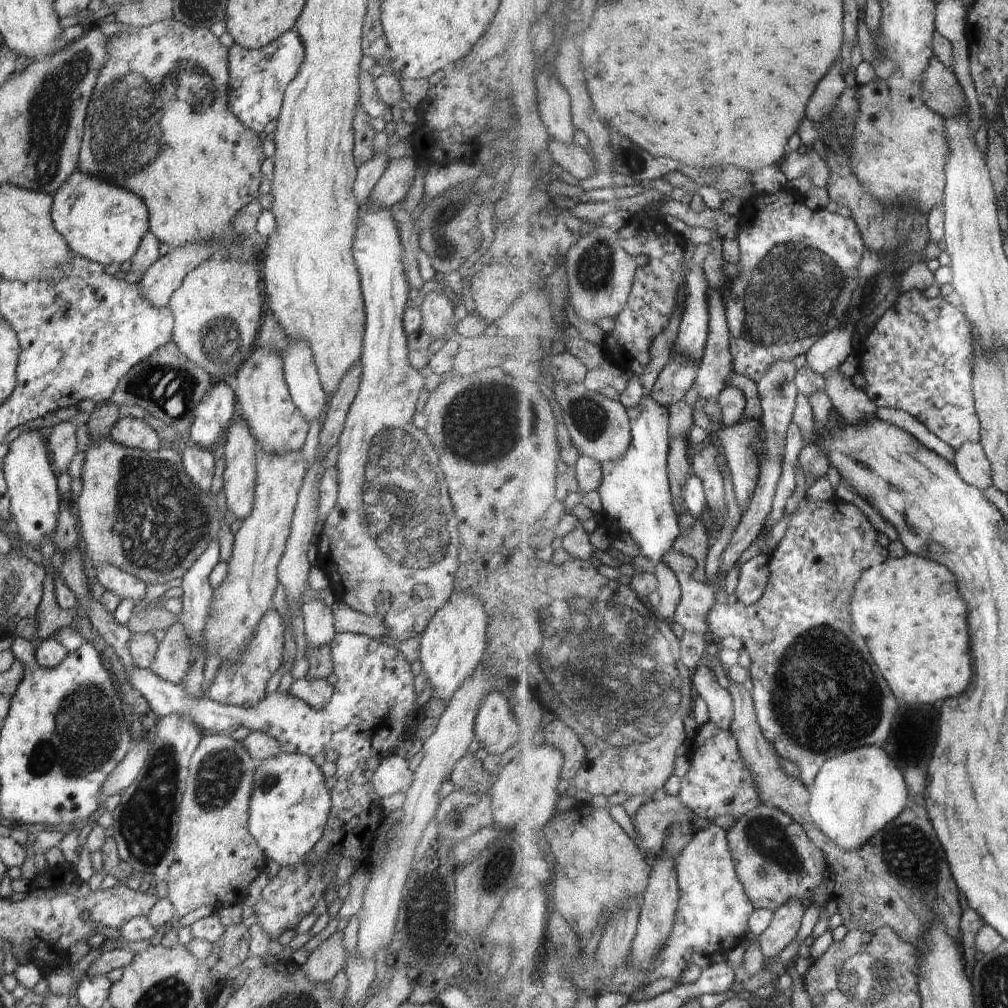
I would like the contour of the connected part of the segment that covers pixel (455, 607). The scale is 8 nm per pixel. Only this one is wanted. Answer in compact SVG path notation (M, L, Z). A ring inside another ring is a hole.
M454 592L450 600L434 614L422 633L420 662L432 689L431 698L443 698L447 702L461 682L466 680L485 656L487 647L487 612L481 600L470 592Z

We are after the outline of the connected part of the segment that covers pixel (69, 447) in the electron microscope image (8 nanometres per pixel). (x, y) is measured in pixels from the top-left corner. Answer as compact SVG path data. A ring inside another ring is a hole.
M61 421L52 427L48 448L52 452L56 476L68 470L70 461L78 452L75 433L76 426L69 421Z

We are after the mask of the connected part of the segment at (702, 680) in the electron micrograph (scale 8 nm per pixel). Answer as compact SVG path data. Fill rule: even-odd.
M703 662L695 673L695 688L704 700L708 701L711 712L711 721L732 731L735 719L735 700L730 688L726 690L714 670Z

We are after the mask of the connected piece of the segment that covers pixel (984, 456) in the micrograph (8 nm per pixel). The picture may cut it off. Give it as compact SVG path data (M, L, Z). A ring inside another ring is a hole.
M967 442L953 458L966 482L980 490L988 490L995 485L993 463L980 442Z

